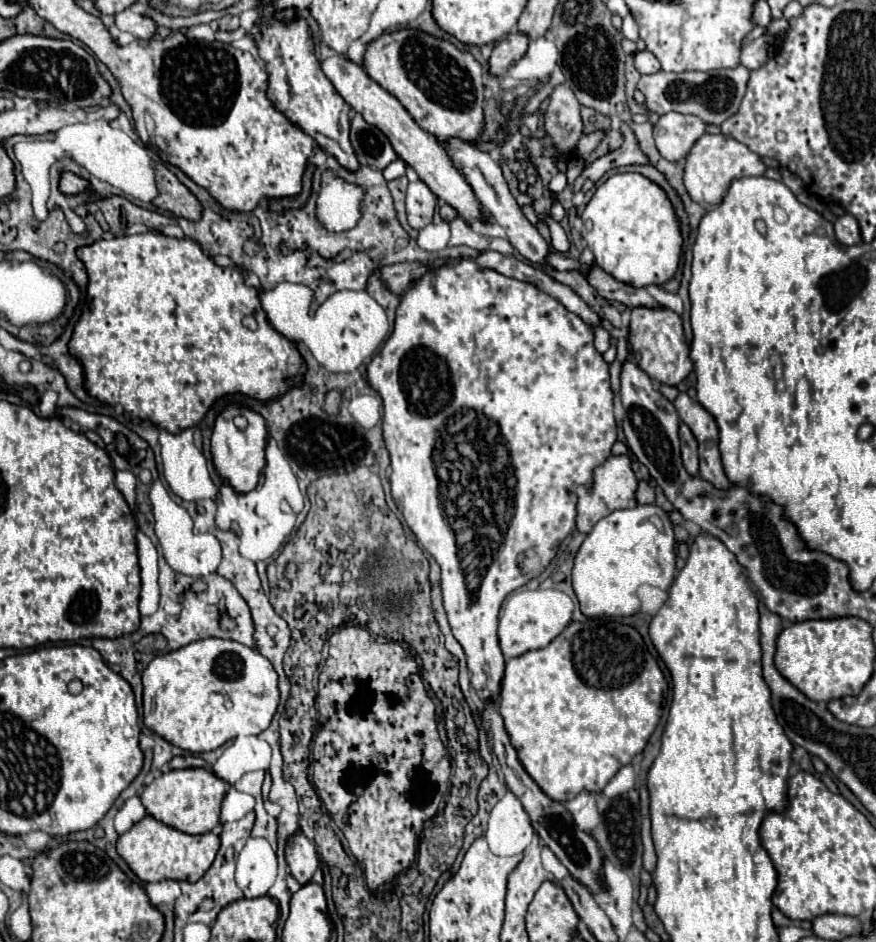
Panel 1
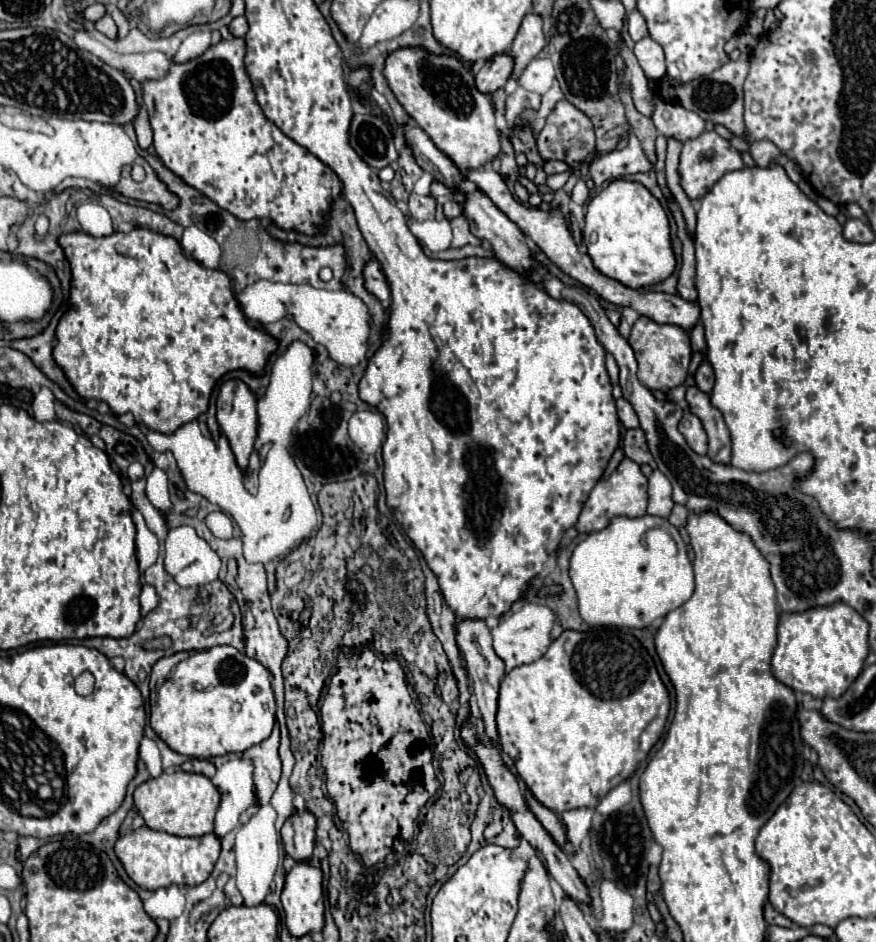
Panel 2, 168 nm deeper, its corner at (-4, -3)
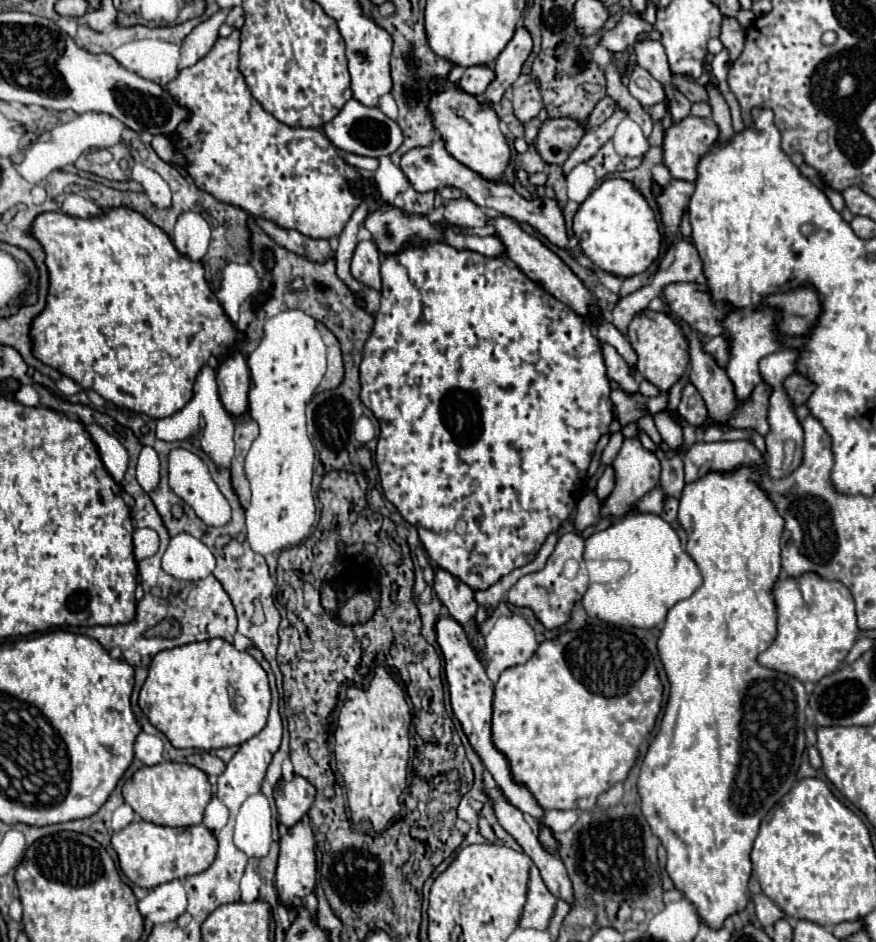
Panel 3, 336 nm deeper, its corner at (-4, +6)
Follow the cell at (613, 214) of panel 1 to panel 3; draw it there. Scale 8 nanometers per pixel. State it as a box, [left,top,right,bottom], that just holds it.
[572,179,662,277]

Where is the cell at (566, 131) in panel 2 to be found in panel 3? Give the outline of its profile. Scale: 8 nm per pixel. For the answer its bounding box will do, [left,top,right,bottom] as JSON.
[536,117,586,165]

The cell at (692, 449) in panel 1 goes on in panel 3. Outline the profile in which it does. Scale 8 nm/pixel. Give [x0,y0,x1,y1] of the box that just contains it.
[678,381,708,427]

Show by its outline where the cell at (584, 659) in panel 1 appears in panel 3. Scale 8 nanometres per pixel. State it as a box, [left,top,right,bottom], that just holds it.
[492,623,662,811]

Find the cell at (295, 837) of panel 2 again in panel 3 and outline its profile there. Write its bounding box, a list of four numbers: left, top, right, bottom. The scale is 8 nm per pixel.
[274,775,314,827]

